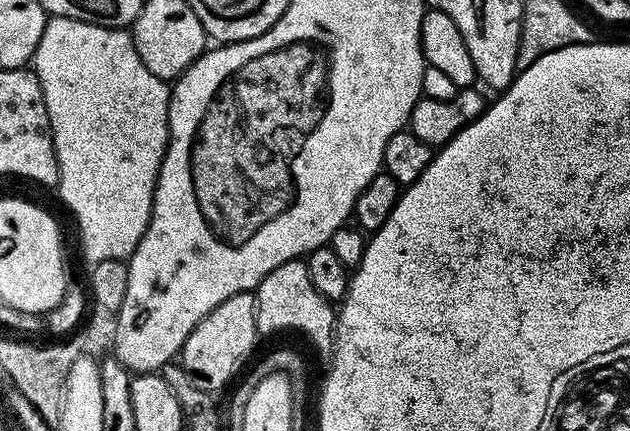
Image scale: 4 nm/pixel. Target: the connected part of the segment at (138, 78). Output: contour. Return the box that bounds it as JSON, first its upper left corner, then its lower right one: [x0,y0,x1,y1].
[34,16,169,264]

